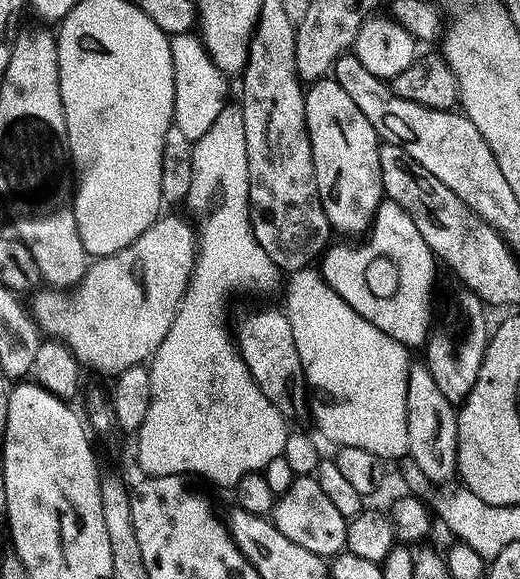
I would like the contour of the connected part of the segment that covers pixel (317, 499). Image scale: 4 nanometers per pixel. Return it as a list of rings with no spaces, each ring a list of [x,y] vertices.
[[[314,477],[295,478],[292,487],[277,500],[272,522],[280,529],[280,533],[284,533],[284,537],[325,559],[343,554],[348,546],[350,523],[342,516],[340,509],[332,505]]]

